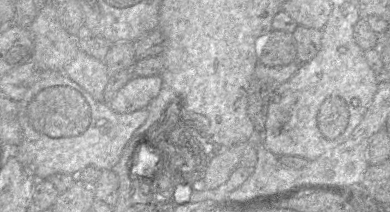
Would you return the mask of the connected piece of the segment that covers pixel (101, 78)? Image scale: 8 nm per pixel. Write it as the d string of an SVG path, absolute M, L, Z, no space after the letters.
M80 50L76 57L65 66L63 72L95 100L104 102L104 90L110 78L104 61Z

